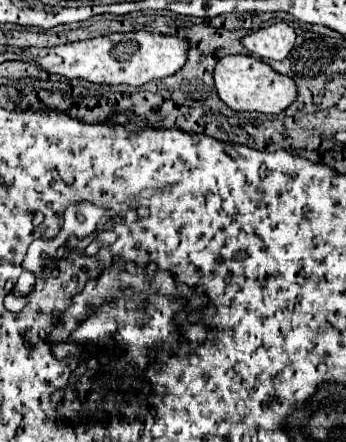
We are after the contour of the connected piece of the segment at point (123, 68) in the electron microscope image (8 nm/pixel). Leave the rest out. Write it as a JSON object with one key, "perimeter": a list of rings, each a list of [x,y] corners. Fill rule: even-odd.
{"perimeter":[[[140,30],[140,32],[126,32],[126,34],[108,34],[108,36],[100,36],[100,38],[64,44],[58,48],[40,48],[40,50],[30,52],[30,56],[32,58],[34,56],[44,58],[48,54],[62,56],[62,62],[58,66],[54,66],[54,72],[60,76],[66,76],[66,78],[84,78],[84,80],[96,82],[96,84],[142,86],[150,80],[166,78],[166,76],[172,76],[176,70],[180,70],[180,66],[184,66],[184,62],[186,62],[186,52],[188,52],[188,44],[176,36],[162,36],[162,34],[152,34],[152,32]],[[120,40],[138,42],[138,50],[124,62],[118,62],[110,56],[110,48],[116,46]]]}

